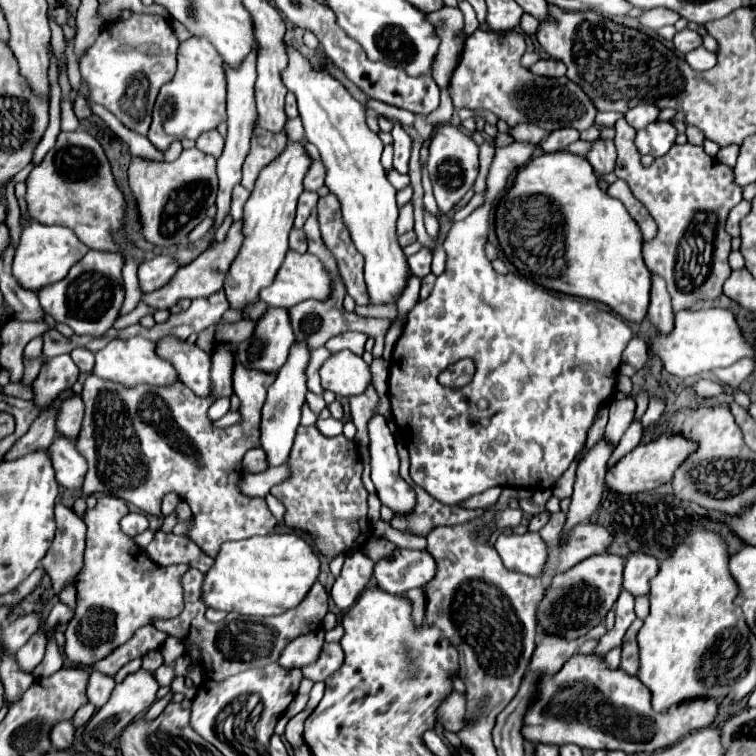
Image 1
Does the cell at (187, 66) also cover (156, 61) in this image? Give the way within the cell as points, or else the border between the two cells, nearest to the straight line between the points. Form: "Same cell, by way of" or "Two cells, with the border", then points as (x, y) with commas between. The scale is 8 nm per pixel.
Two cells, with the border (147, 136), (151, 126), (153, 107), (155, 106), (158, 94), (162, 86), (171, 82), (172, 78), (176, 75), (177, 51), (181, 43)

